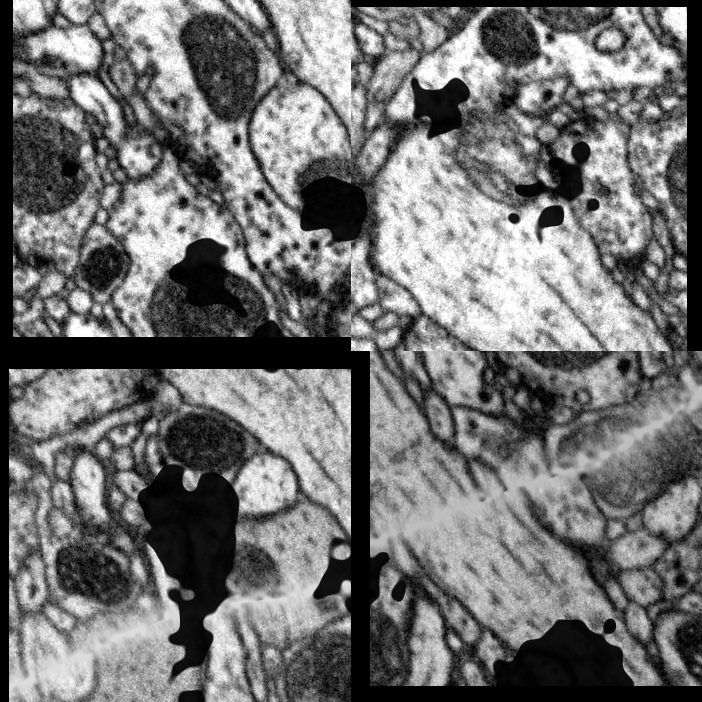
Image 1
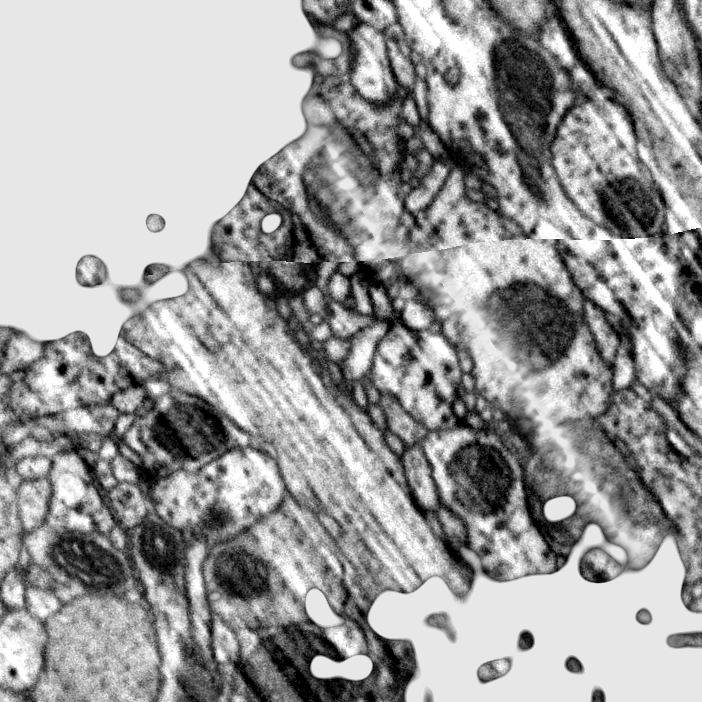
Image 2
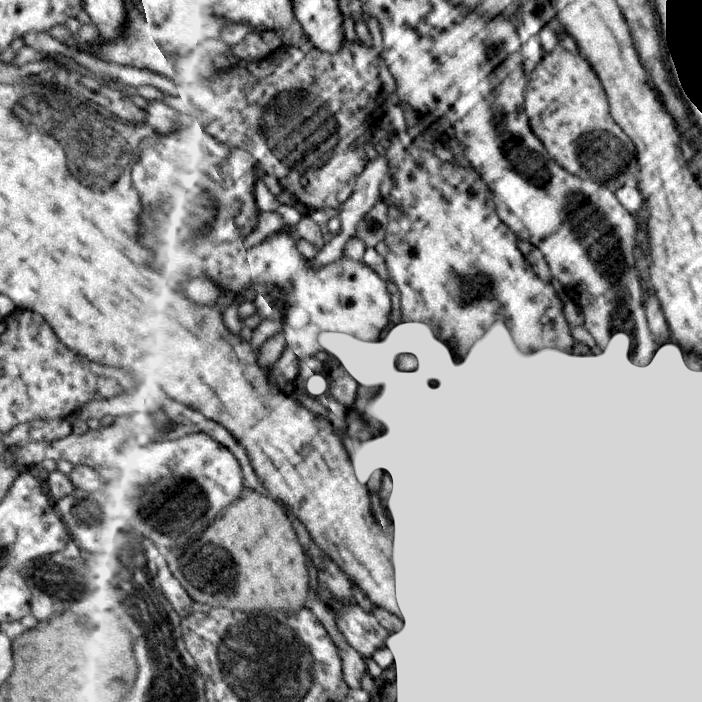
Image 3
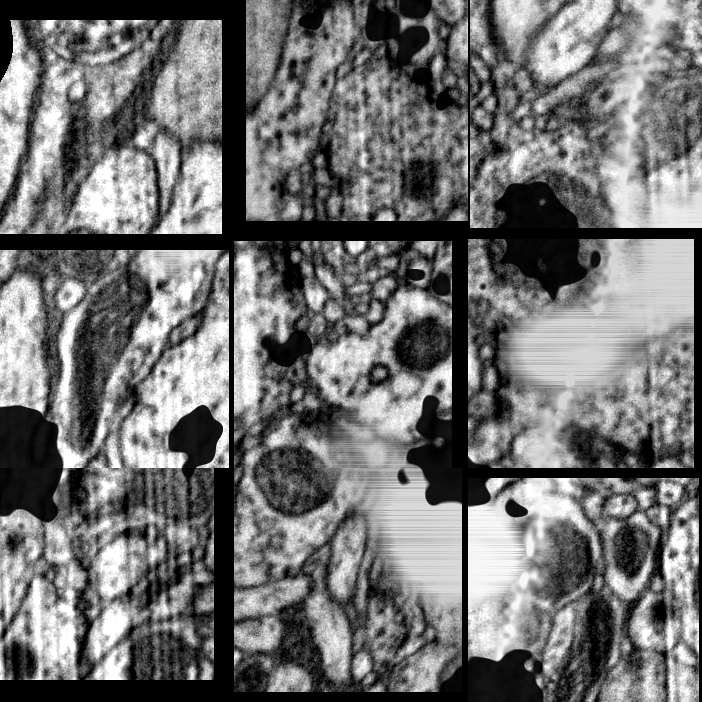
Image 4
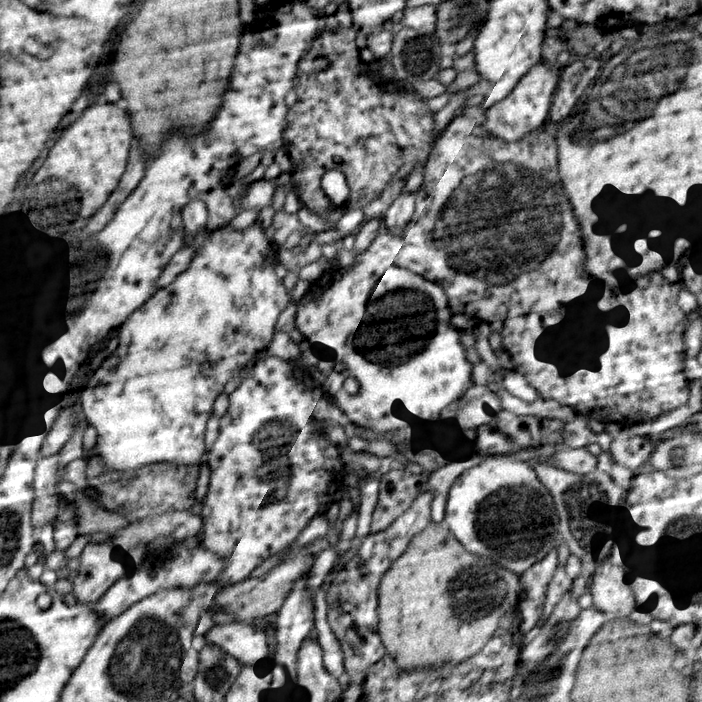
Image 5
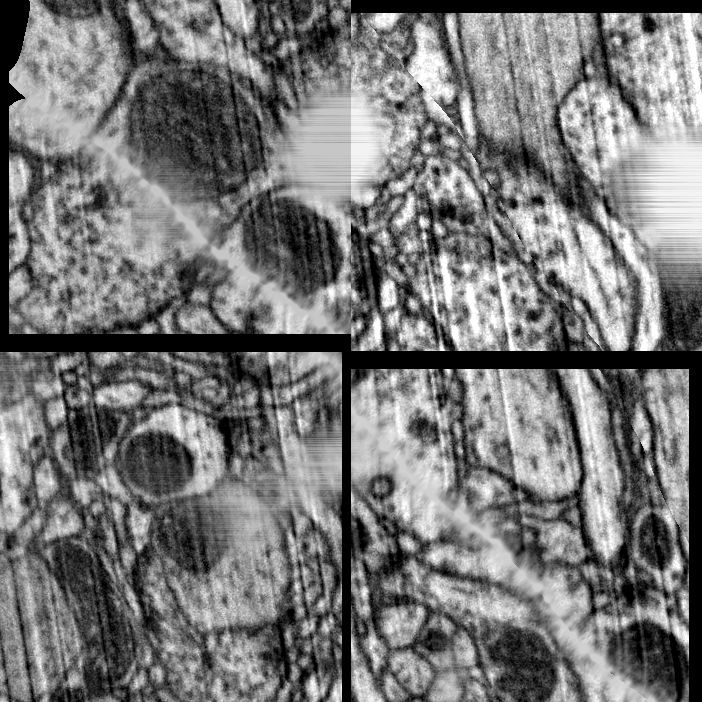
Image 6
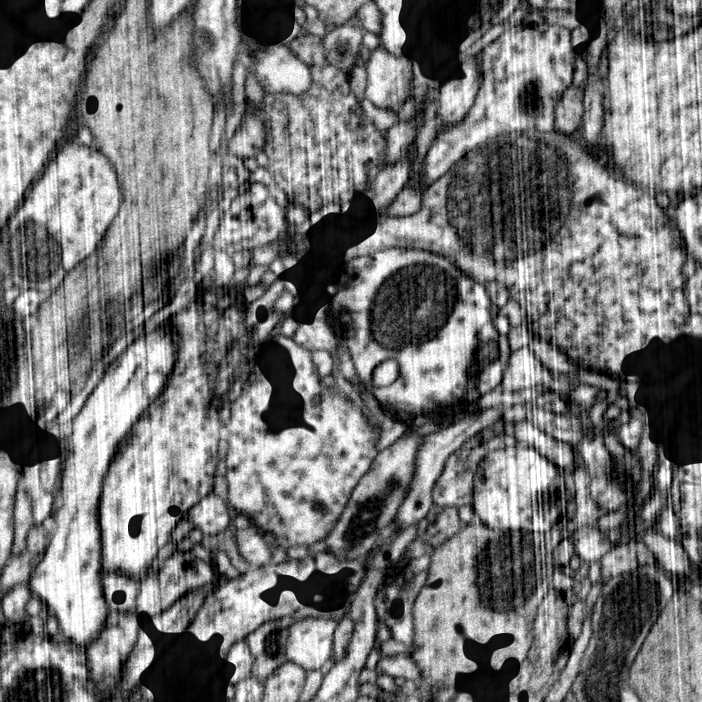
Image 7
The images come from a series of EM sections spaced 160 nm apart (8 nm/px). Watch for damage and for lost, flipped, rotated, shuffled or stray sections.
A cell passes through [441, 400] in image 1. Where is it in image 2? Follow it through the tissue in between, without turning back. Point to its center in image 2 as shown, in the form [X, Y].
[421, 478]

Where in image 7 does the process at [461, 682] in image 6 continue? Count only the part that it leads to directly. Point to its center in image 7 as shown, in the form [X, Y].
[246, 696]

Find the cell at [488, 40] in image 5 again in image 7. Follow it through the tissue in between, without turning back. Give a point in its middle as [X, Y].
[454, 97]

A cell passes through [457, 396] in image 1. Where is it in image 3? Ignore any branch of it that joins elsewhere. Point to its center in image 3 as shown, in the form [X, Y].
[340, 310]

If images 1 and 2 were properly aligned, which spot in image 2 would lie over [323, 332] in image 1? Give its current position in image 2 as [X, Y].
[649, 345]

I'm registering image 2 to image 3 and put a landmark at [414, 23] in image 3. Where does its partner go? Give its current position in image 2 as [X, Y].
[446, 66]

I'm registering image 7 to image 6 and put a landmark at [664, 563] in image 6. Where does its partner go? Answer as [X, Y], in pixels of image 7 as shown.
[14, 597]

